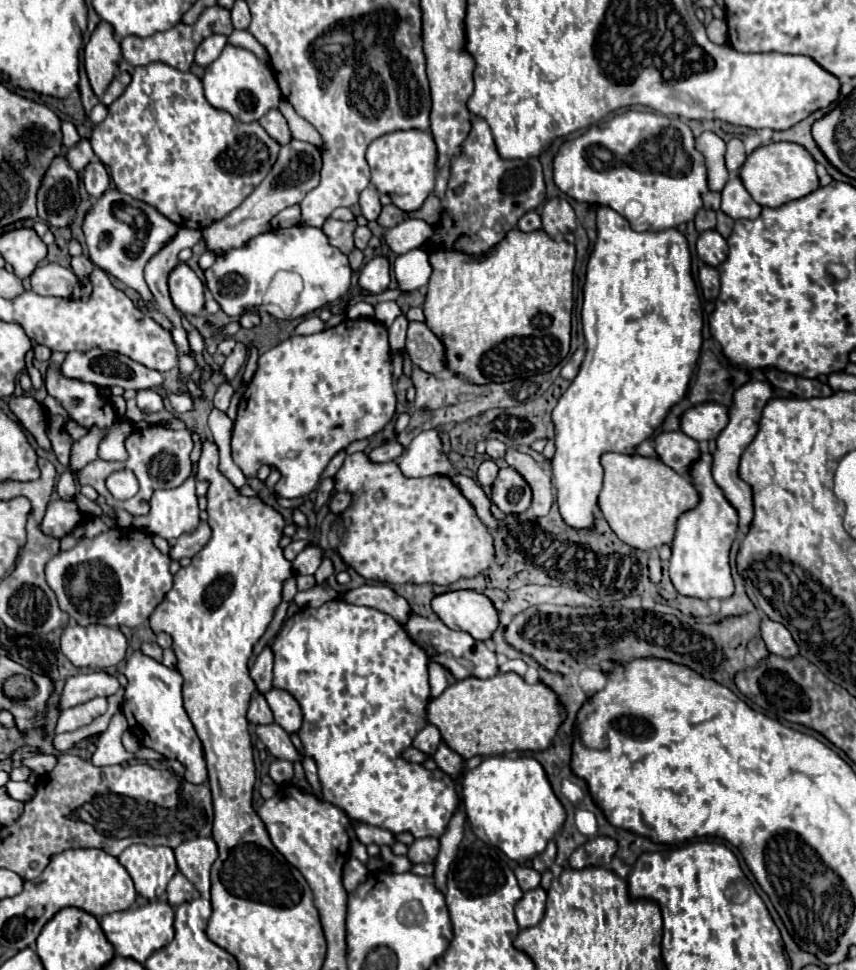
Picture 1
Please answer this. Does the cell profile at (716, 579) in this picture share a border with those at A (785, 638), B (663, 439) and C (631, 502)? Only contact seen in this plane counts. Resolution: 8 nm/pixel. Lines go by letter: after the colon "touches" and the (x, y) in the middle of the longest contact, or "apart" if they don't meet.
A: apart
B: touches (691, 462)
C: touches (689, 508)

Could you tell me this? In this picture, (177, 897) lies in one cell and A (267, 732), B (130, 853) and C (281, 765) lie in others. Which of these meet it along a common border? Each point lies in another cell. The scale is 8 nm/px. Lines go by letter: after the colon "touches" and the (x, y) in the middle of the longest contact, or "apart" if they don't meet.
A: apart
B: touches (168, 883)
C: apart

